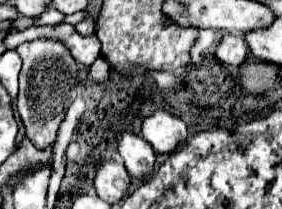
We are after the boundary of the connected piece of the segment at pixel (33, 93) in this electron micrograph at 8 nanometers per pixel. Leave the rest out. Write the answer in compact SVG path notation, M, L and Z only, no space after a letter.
M35 40L17 46L23 60L23 70L19 76L19 98L17 110L25 124L27 138L35 148L47 148L53 144L57 128L65 118L67 108L77 98L77 62L71 52L55 40Z

